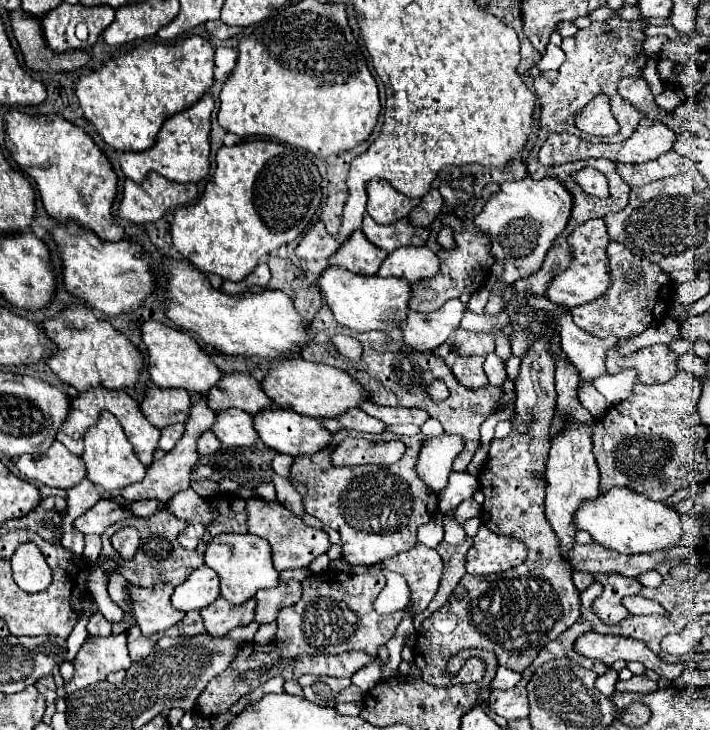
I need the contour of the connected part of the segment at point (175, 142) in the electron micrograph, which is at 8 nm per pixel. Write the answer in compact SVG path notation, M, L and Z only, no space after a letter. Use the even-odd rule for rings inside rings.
M207 92L199 102L191 108L171 116L165 120L163 128L159 130L157 142L143 152L123 152L119 156L121 170L133 182L145 180L147 172L157 172L173 182L199 182L209 172L209 130L211 130L211 112L215 102Z

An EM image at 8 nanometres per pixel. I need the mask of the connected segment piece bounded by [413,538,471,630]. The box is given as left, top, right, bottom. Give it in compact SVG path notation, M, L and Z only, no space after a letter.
M465 538L465 540L463 540L461 544L457 544L457 546L447 544L447 542L441 542L441 544L437 546L439 556L445 560L441 586L439 586L439 590L437 590L437 594L435 594L435 598L433 598L431 604L427 606L427 610L425 610L423 614L415 614L415 620L413 620L415 630L419 630L419 628L421 628L421 622L447 602L447 598L449 598L451 592L455 590L457 582L463 578L463 574L465 574L465 554L467 554L469 548L471 548L471 538Z

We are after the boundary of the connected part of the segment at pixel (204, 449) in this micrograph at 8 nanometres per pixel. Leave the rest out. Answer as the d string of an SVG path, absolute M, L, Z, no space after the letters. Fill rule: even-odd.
M211 430L209 432L203 432L199 436L199 440L197 440L197 452L199 454L213 454L219 448L221 448L221 444L219 444L219 440L215 438L215 434Z

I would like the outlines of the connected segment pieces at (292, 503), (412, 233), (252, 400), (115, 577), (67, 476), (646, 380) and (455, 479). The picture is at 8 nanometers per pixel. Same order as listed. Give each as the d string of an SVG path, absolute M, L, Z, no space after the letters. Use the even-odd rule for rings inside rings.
M273 474L273 484L277 490L277 500L289 508L293 514L301 516L303 514L303 506L301 506L301 496L297 496L297 492L291 488L291 484L287 482L287 478L281 478L277 474Z
M369 214L363 216L363 234L369 242L385 252L393 252L401 246L423 246L429 238L431 228L417 228L409 224L409 218L397 220L397 224L377 224Z
M243 372L225 374L201 398L205 398L205 402L209 402L209 406L215 412L219 412L223 408L241 408L249 414L255 414L259 410L273 406L273 402L261 390L259 382L251 374L243 374Z
M115 573L109 576L108 581L108 593L111 596L111 600L125 610L125 616L121 622L113 622L113 634L121 634L121 632L127 632L129 626L137 624L145 636L149 634L155 634L155 632L163 632L167 630L169 626L177 624L185 612L177 610L171 606L171 594L173 594L173 584L155 584L148 588L136 587L130 584L119 573Z
M53 442L47 450L47 456L19 456L15 462L17 470L33 482L53 486L53 488L71 488L85 478L85 464L81 456L69 452L61 442Z
M667 344L645 346L629 356L621 356L619 348L613 346L607 352L607 372L619 374L621 370L637 370L637 382L641 384L661 384L669 382L677 374L677 354Z
M451 472L449 476L449 486L441 492L439 502L445 506L457 506L461 500L469 498L471 494L475 494L479 490L479 482L475 476L467 474L467 472Z

